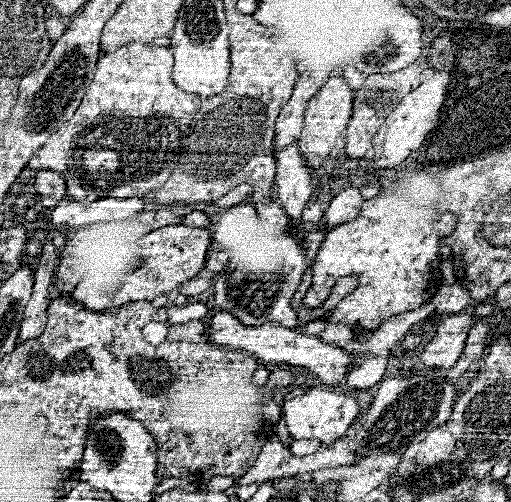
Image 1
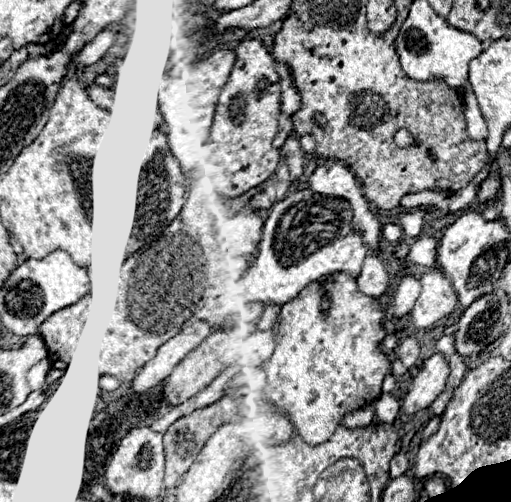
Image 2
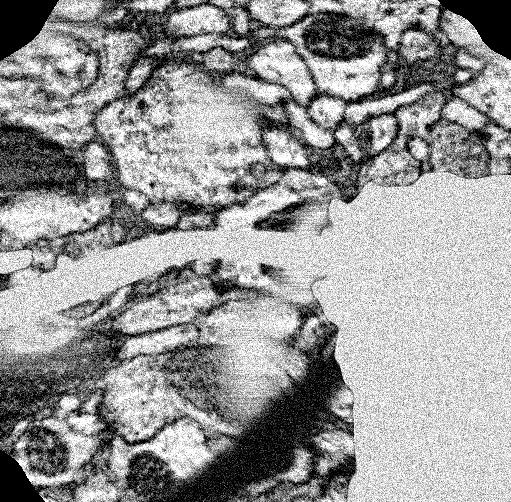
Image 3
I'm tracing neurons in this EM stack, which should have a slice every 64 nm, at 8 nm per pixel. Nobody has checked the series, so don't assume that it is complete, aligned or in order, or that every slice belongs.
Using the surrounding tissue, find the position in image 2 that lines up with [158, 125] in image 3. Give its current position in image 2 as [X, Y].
[330, 382]

